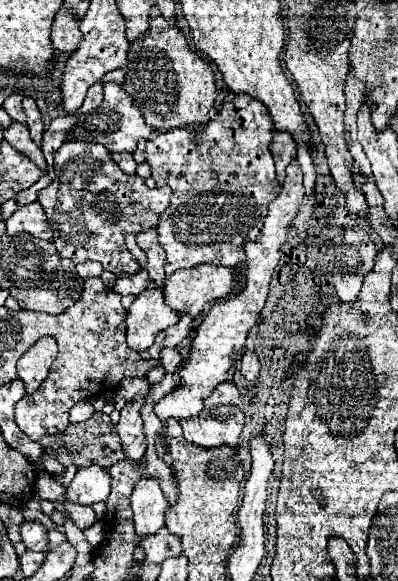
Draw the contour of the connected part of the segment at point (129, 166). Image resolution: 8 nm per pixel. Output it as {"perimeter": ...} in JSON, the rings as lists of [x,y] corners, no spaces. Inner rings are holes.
{"perimeter":[[[113,153],[113,161],[115,161],[125,173],[129,173],[129,175],[133,175],[135,169],[137,169],[137,163],[133,161],[133,155],[131,155],[131,153]]]}

